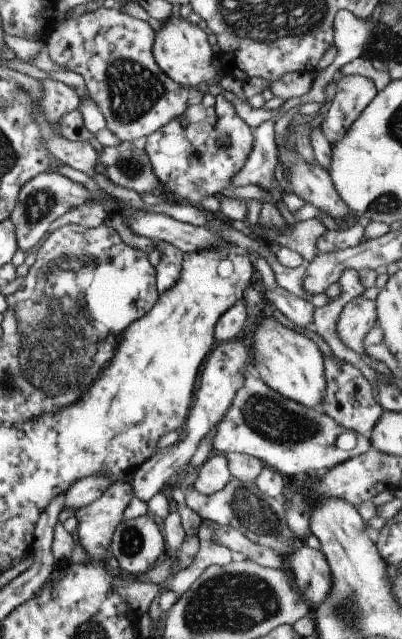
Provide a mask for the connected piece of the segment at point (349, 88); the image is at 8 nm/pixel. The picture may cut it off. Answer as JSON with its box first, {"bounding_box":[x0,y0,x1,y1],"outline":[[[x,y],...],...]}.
{"bounding_box":[320,74,378,145],"outline":[[[343,74],[333,88],[332,100],[320,125],[331,145],[341,139],[378,93],[373,81],[363,74]]]}

